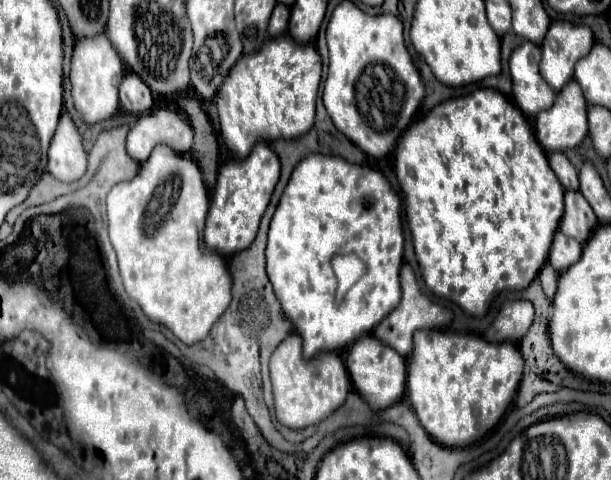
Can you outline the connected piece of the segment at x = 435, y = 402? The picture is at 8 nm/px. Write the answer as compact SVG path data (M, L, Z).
M420 330L408 364L408 398L424 430L446 448L464 448L480 440L508 410L522 376L524 360L514 344L488 344L480 336L448 336L440 330Z

